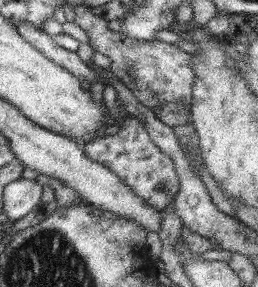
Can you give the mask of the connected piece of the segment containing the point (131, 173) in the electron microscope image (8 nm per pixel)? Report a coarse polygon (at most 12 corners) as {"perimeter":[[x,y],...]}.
{"perimeter":[[136,118],[85,144],[150,206],[176,198],[174,161]]}

